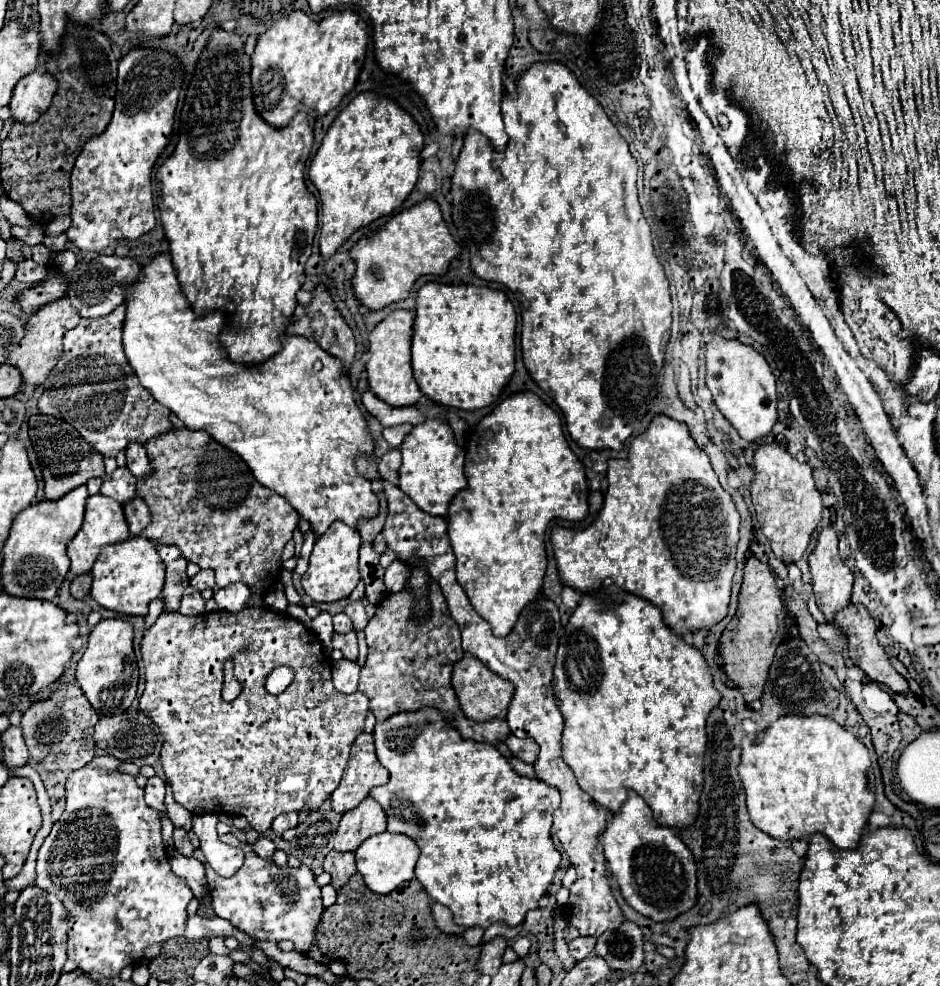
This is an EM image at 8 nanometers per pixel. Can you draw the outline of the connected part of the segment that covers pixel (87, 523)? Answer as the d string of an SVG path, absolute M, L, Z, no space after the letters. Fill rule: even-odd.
M96 493L92 497L88 497L86 501L86 511L84 511L84 523L80 527L80 531L76 533L76 537L70 541L68 545L68 557L72 561L72 567L70 571L74 575L84 575L84 573L90 573L100 549L108 543L116 543L116 541L122 541L130 537L130 531L128 531L128 525L126 525L126 519L124 519L124 511L122 511L122 505L116 501L116 499L108 499L106 495L102 493Z

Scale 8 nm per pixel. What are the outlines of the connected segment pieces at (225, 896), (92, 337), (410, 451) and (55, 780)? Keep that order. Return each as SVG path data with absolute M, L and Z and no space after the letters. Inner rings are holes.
M200 849L194 851L194 857L206 867L208 889L212 897L212 907L218 917L230 921L236 929L244 931L250 939L270 939L270 941L284 941L290 939L296 945L296 951L302 955L312 957L316 963L324 961L324 953L316 945L316 929L322 921L322 895L320 887L314 881L314 873L310 867L288 867L276 865L272 859L260 859L254 851L248 849L246 861L240 871L224 879L220 877L204 859Z
M120 305L112 315L80 319L80 323L64 335L64 353L44 381L44 393L38 399L40 413L68 421L104 457L116 457L130 441L146 443L172 429L168 419L170 411L138 383L134 373L128 375L130 367L120 339L124 315L126 305ZM96 375L120 375L120 379L96 383Z
M428 419L414 427L402 443L402 467L400 467L400 489L414 499L414 503L430 515L448 515L450 499L458 491L468 487L464 477L464 451L456 445L454 433L442 419Z
M66 683L58 687L50 697L34 701L22 715L22 731L30 751L28 765L34 767L48 791L52 801L52 817L60 819L64 811L64 783L68 773L88 765L94 757L94 725L98 721L98 713L92 709L84 691L76 683Z

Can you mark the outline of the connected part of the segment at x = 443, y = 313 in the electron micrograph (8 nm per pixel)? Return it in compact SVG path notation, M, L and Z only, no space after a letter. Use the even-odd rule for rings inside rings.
M426 283L416 297L412 367L420 391L434 403L462 411L498 401L514 373L516 311L504 291L474 285Z

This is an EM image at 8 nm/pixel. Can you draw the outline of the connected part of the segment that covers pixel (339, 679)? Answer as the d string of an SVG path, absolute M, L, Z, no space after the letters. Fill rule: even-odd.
M342 659L342 661L336 661L336 665L332 665L334 687L340 693L356 693L358 691L358 675L360 675L358 663Z

